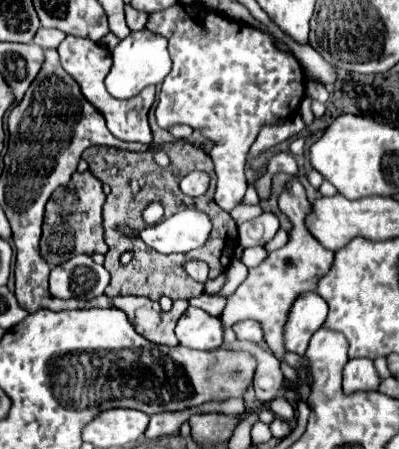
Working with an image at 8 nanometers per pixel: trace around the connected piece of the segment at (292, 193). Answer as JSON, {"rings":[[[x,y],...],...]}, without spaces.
{"rings":[[[293,178],[283,188],[283,192],[278,198],[278,206],[292,223],[289,242],[283,248],[271,252],[257,268],[249,270],[245,282],[237,288],[237,292],[233,296],[227,298],[227,306],[221,314],[221,322],[223,322],[223,326],[233,326],[235,322],[239,322],[243,318],[257,320],[261,324],[261,330],[263,330],[263,340],[267,342],[271,352],[281,360],[285,354],[281,334],[283,334],[283,324],[285,324],[287,312],[301,292],[315,290],[319,276],[323,276],[323,272],[327,272],[327,268],[333,262],[333,252],[323,248],[307,232],[307,228],[303,224],[303,216],[309,212],[311,204],[307,200],[306,190],[303,188],[303,184],[299,182],[299,178]]]}

